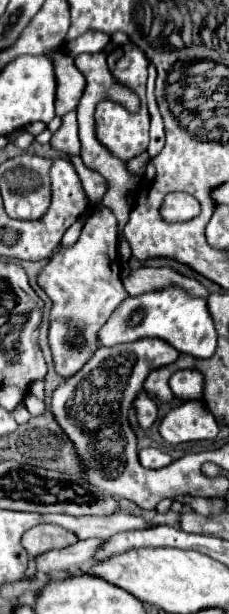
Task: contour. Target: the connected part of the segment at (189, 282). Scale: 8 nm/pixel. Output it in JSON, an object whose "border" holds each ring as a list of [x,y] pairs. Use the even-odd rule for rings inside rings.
{"border":[[[139,267],[139,269],[133,269],[127,279],[123,279],[123,287],[127,295],[141,295],[165,285],[179,285],[195,297],[209,297],[207,287],[203,287],[199,281],[185,277],[169,267]]]}

